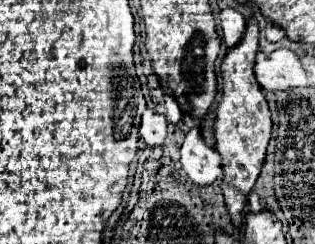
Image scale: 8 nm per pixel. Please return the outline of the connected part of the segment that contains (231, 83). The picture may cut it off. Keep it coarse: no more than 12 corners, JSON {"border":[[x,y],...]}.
{"border":[[258,24],[222,60],[214,124],[232,224],[264,166],[272,116],[254,76]]}

